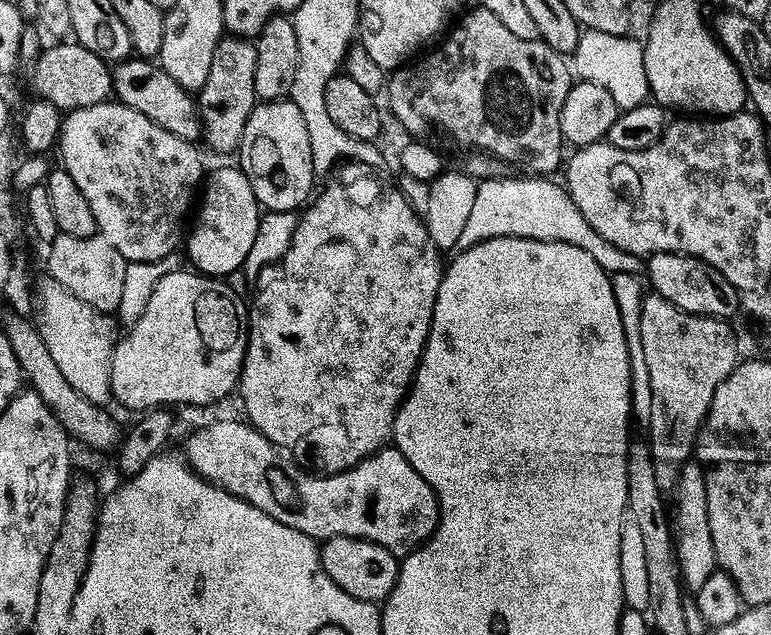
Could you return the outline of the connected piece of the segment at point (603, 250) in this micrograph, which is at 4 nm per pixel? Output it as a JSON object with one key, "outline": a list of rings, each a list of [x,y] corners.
{"outline":[[[520,174],[524,176],[495,176],[492,180],[477,183],[474,207],[466,218],[466,226],[462,234],[458,234],[456,252],[465,252],[483,240],[517,236],[518,238],[534,238],[550,242],[566,242],[570,246],[578,246],[602,266],[606,273],[616,272],[639,273],[642,268],[641,257],[630,254],[602,238],[590,222],[578,210],[575,202],[568,197],[567,187],[563,183],[555,184],[552,178],[540,174]]]}

